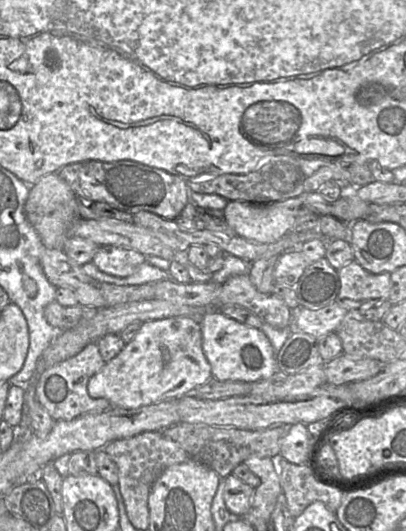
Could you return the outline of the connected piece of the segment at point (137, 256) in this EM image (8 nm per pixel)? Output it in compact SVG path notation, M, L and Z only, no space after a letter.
M112 245L100 246L92 259L92 263L100 271L117 277L132 275L144 262L144 254Z

